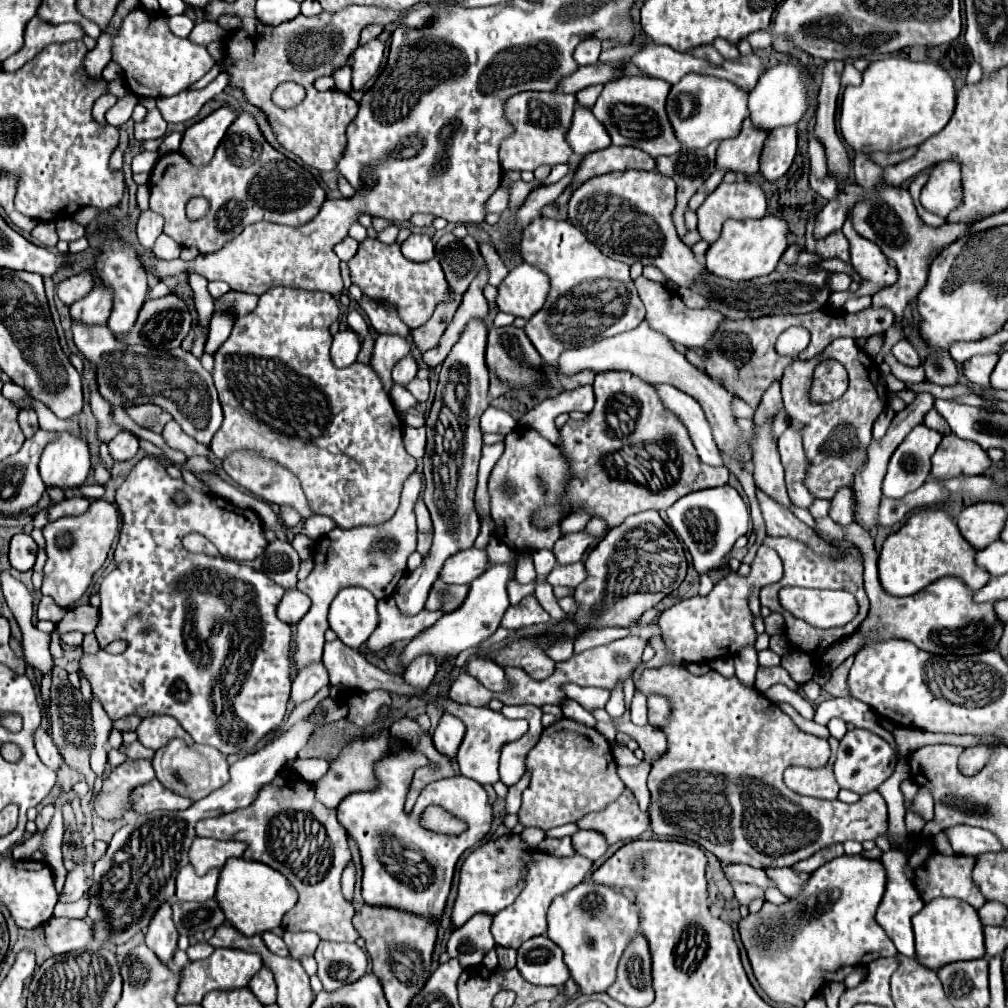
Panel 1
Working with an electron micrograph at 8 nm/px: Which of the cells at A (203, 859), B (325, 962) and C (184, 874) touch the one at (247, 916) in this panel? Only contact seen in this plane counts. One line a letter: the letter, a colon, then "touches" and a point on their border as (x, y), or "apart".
A: touches (229, 859)
B: apart
C: touches (216, 882)

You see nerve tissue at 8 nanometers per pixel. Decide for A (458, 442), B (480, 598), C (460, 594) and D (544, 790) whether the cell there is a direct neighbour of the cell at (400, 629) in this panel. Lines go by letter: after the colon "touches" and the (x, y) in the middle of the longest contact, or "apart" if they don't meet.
A: touches (402, 611)
B: touches (428, 627)
C: touches (434, 610)
D: apart

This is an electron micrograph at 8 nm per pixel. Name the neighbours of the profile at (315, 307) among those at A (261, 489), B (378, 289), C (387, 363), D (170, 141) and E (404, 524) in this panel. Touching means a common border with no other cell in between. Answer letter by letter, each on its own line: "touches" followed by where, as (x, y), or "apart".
A: touches (280, 465)
B: apart
C: touches (380, 380)
D: apart
E: touches (387, 519)

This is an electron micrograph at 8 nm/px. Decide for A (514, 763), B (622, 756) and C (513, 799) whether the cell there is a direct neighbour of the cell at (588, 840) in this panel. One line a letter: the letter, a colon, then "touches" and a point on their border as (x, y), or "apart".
A: apart
B: apart
C: apart

